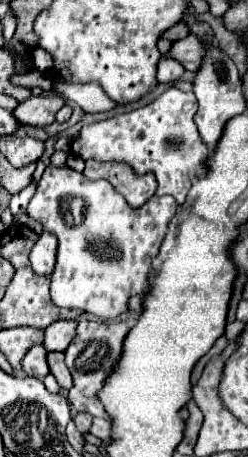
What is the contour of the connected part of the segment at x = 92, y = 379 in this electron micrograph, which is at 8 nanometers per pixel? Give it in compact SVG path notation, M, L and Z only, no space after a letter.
M80 319L76 339L66 349L66 365L74 377L74 387L70 389L68 401L76 411L86 411L94 417L110 419L110 415L106 413L106 409L98 397L98 391L104 387L106 377L110 377L112 369L118 365L122 351L124 351L124 339L126 339L128 331L130 331L130 327L126 321L100 323L100 321Z

